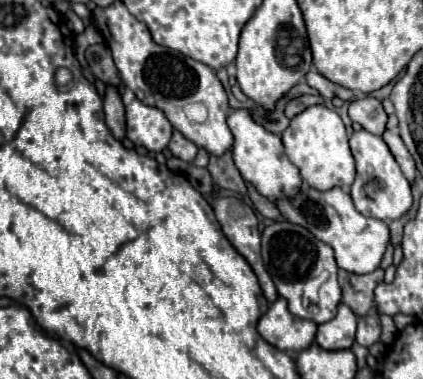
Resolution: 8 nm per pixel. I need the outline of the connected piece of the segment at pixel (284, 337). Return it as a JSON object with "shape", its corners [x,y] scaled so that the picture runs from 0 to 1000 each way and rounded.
{"shape":[[[660,781],[655,797],[641,802],[636,818],[617,834],[608,871],[650,918],[702,934],[745,902],[749,855],[693,834],[678,818],[678,792]]]}

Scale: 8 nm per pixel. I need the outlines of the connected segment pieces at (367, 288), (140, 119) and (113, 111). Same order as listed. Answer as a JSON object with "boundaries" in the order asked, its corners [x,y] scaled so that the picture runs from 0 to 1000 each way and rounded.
{"boundaries":[[[[891,707],[872,723],[820,723],[816,712],[801,712],[801,755],[811,765],[811,797],[844,828],[868,834],[872,818],[887,802],[887,755],[905,739],[905,712]]],[[[324,259],[300,280],[300,364],[357,401],[381,401],[404,369],[409,338],[390,301],[343,280]]],[[[253,222],[243,285],[248,285],[248,317],[262,354],[277,369],[291,369],[296,364],[296,274],[286,264],[286,243],[277,227]]]]}

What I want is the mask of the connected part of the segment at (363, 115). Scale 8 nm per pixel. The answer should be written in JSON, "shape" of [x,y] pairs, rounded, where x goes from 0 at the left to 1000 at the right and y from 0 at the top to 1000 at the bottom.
{"shape":[[[887,259],[835,264],[825,274],[825,311],[835,322],[849,322],[868,348],[891,354],[891,359],[901,359],[915,332],[915,301],[910,301],[901,269]]]}

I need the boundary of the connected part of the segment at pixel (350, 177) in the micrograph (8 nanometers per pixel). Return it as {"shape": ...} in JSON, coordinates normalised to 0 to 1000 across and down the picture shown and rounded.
{"shape":[[[730,280],[697,306],[669,354],[674,406],[707,443],[716,480],[745,501],[783,501],[792,491],[825,501],[839,475],[839,417],[825,391],[816,327],[801,301],[773,280]]]}

